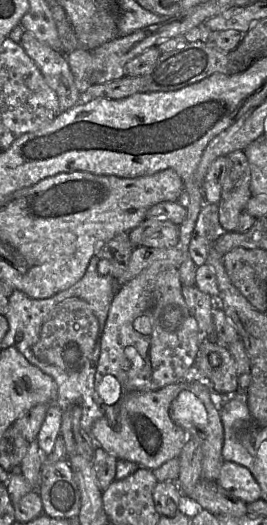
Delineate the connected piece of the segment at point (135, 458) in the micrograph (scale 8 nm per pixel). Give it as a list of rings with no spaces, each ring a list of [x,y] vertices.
[[[186,382],[170,384],[156,391],[132,391],[125,393],[117,402],[119,403],[119,413],[116,424],[111,424],[105,415],[93,424],[91,432],[97,446],[101,446],[118,460],[127,460],[136,463],[139,467],[152,472],[168,460],[178,458],[181,450],[191,438],[190,431],[185,430],[180,424],[174,421],[171,415],[172,404],[183,390],[190,391]]]

